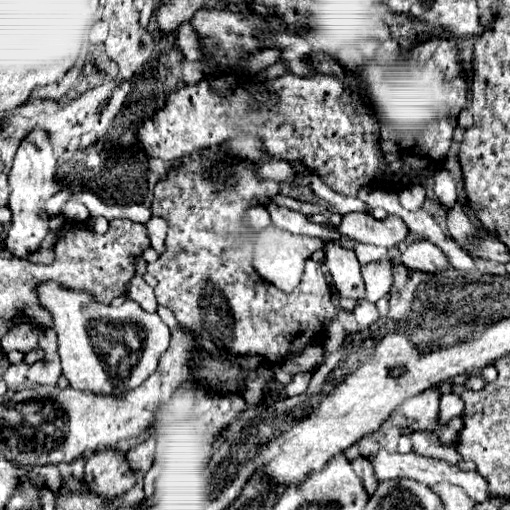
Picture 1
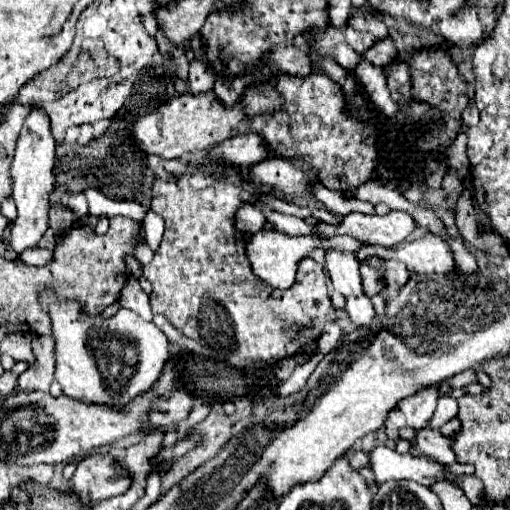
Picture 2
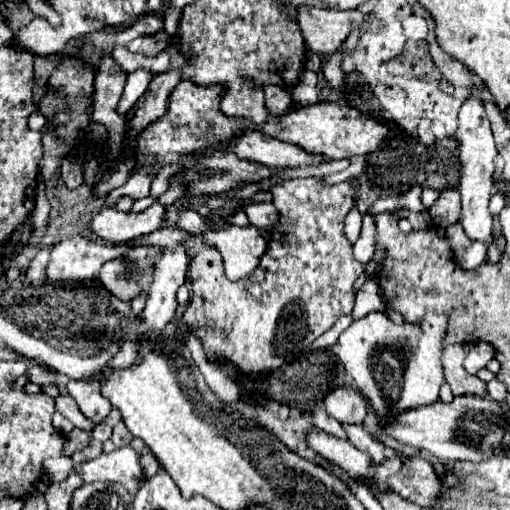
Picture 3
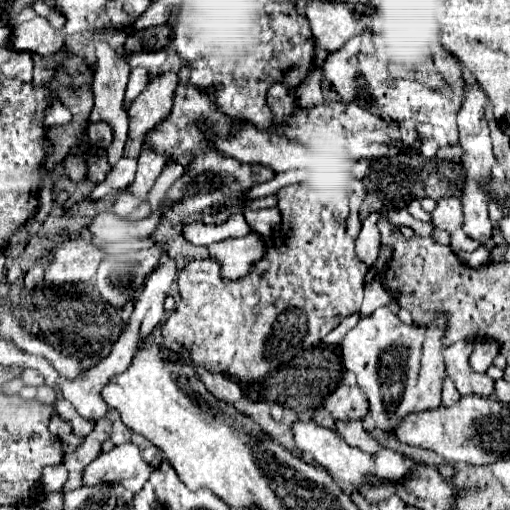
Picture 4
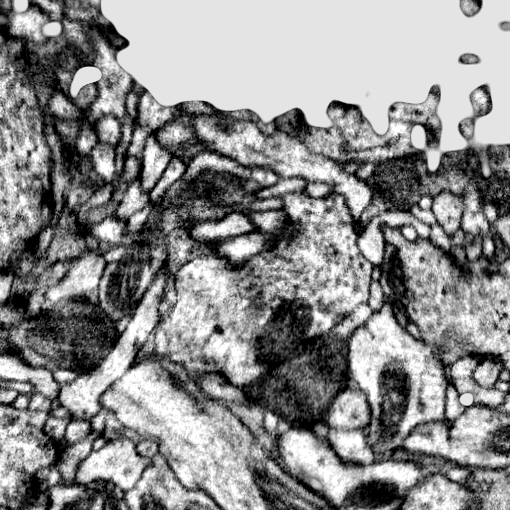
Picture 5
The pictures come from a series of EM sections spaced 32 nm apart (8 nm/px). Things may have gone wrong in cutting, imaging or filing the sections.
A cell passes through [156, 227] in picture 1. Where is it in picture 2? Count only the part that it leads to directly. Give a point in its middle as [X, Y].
[153, 225]

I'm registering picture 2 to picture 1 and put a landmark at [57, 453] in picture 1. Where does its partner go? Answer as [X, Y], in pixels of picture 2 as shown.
[48, 454]

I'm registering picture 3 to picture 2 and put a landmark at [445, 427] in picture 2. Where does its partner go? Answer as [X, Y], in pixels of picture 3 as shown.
[67, 423]

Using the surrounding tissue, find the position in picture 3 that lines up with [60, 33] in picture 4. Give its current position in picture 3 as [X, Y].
[58, 37]

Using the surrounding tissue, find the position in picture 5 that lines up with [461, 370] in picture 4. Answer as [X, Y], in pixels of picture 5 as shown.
[468, 382]

